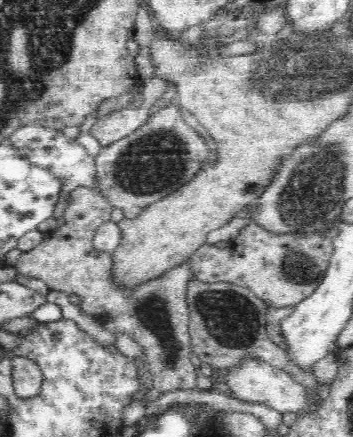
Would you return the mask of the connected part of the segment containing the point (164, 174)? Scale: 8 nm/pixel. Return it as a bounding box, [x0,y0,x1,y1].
[95,104,217,219]

